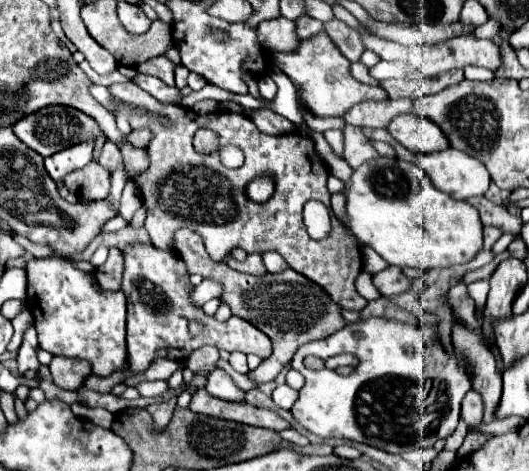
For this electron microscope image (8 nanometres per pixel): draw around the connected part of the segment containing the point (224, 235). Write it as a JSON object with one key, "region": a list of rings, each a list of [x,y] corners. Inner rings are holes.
{"region":[[[126,81],[126,83],[116,83],[108,87],[110,95],[114,101],[126,103],[130,107],[134,107],[136,111],[130,115],[130,125],[132,129],[142,129],[142,127],[150,127],[154,133],[154,139],[150,141],[148,147],[148,155],[150,155],[150,169],[138,177],[134,177],[132,181],[140,187],[142,191],[142,199],[144,205],[148,209],[148,217],[146,217],[146,229],[150,233],[150,241],[154,247],[166,249],[166,251],[174,251],[170,249],[170,237],[174,235],[176,229],[180,227],[188,227],[196,233],[200,233],[200,237],[206,241],[206,251],[210,255],[212,261],[222,261],[230,249],[234,247],[242,247],[246,253],[266,253],[266,251],[276,251],[280,253],[286,263],[298,271],[300,275],[308,277],[310,281],[314,281],[316,285],[320,285],[342,309],[352,309],[352,311],[362,311],[366,307],[366,299],[358,295],[354,281],[358,277],[358,273],[362,271],[362,251],[360,251],[360,243],[348,233],[348,229],[336,219],[336,215],[330,209],[330,219],[332,219],[332,231],[328,235],[328,239],[324,241],[314,241],[308,237],[306,227],[302,223],[302,207],[306,201],[316,199],[322,201],[324,205],[330,205],[330,193],[327,189],[328,167],[326,167],[322,157],[316,151],[316,141],[310,135],[304,133],[288,133],[288,135],[264,135],[256,129],[256,125],[250,121],[250,117],[242,115],[242,113],[230,113],[230,111],[214,111],[208,115],[198,115],[186,107],[180,105],[162,105],[160,101],[156,101],[152,95],[148,95],[146,91],[142,91],[136,83]],[[154,113],[164,113],[168,117],[168,121],[172,123],[170,127],[164,127],[160,123],[156,123],[152,119]],[[198,129],[212,129],[214,133],[226,133],[226,145],[238,145],[244,155],[246,161],[240,169],[228,169],[220,163],[218,159],[218,151],[214,153],[198,153],[192,145],[194,133]],[[260,173],[270,173],[276,181],[276,191],[272,195],[270,201],[266,203],[254,203],[246,197],[246,185],[258,177]]]}

